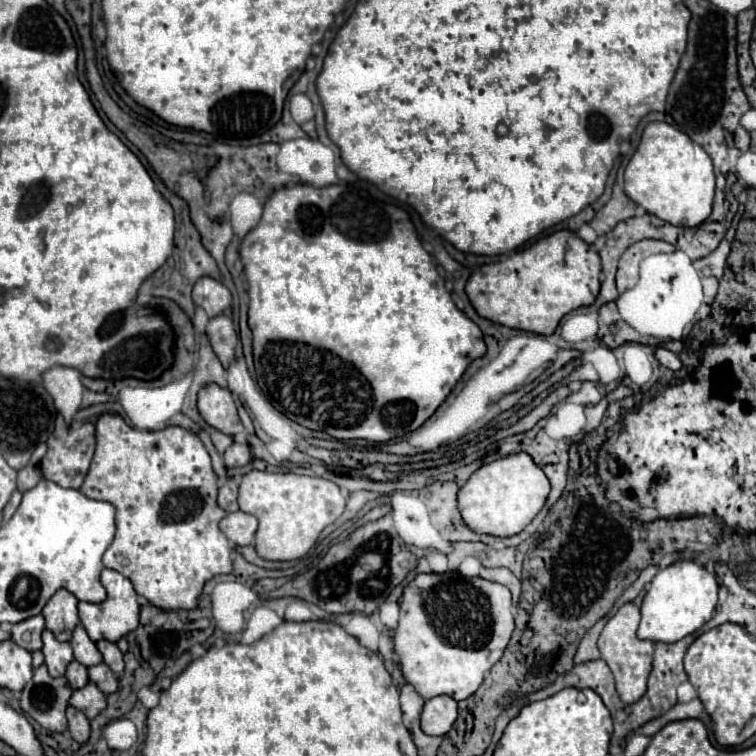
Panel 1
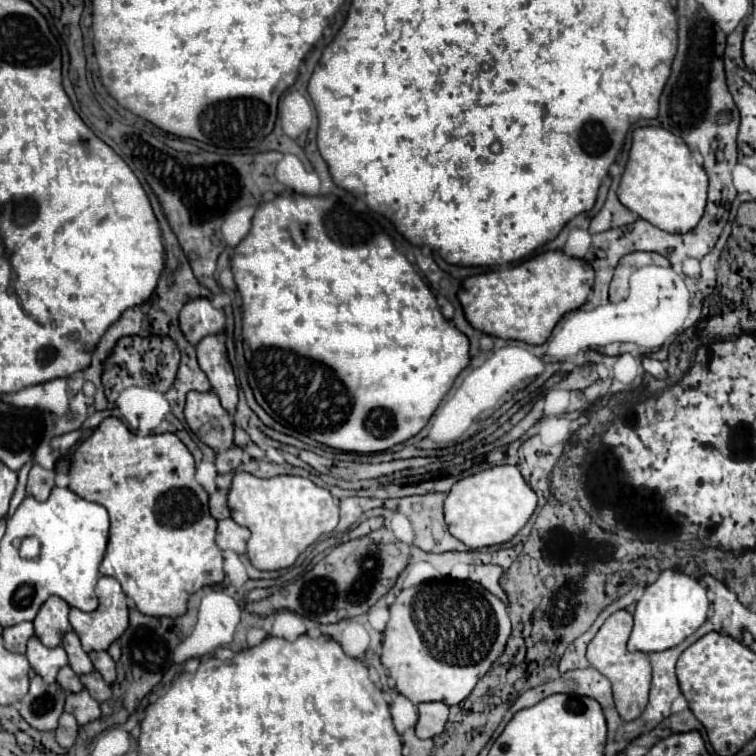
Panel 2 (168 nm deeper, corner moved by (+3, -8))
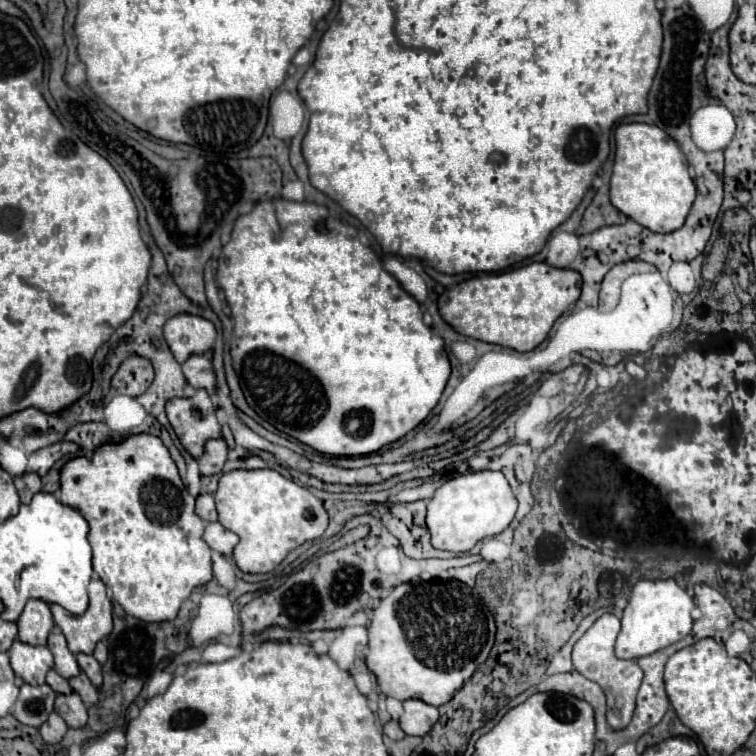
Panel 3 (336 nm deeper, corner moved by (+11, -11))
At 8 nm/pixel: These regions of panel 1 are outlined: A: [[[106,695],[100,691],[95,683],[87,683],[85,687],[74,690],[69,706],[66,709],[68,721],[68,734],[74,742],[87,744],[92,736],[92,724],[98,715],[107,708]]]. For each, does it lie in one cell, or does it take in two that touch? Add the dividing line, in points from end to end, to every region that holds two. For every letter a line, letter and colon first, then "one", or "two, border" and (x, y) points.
A: two, border (69, 706), (78, 708), (91, 720)

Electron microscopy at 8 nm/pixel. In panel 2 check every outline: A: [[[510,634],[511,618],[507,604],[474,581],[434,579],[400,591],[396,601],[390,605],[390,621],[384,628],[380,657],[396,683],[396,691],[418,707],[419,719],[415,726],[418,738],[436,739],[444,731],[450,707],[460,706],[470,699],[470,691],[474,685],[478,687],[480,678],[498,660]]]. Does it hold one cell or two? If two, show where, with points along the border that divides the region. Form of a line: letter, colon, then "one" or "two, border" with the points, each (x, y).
A: two, border (416, 705), (420, 702), (440, 701), (449, 707)

